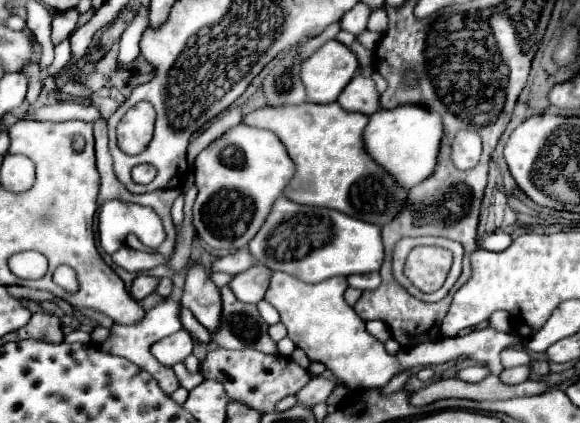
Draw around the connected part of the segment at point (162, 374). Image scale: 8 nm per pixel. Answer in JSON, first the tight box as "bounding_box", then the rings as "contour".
{"bounding_box":[100,300,182,396],"contour":[[[164,300],[164,302],[160,302],[158,306],[154,306],[152,310],[148,310],[148,312],[144,314],[144,318],[142,318],[140,322],[136,322],[136,324],[112,324],[110,336],[100,344],[100,348],[102,348],[102,352],[114,354],[114,356],[122,356],[122,358],[134,362],[136,366],[140,366],[142,370],[150,372],[150,374],[156,378],[156,382],[160,384],[162,392],[170,396],[170,394],[180,386],[180,384],[178,384],[178,378],[176,378],[176,374],[174,374],[172,368],[166,368],[164,364],[160,364],[160,362],[150,354],[150,346],[152,346],[156,340],[166,338],[166,336],[174,334],[174,332],[180,330],[180,328],[182,328],[182,324],[180,324],[180,306],[174,304],[174,302]]]}

